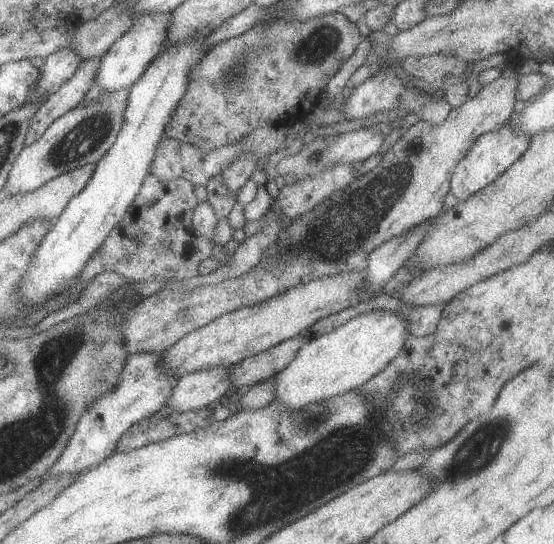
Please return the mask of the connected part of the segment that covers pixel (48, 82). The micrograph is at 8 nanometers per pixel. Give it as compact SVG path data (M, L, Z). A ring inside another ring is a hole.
M73 45L53 51L46 58L42 68L42 76L32 92L33 103L41 101L41 99L46 100L53 92L56 92L77 73L81 62L81 57L73 49Z

